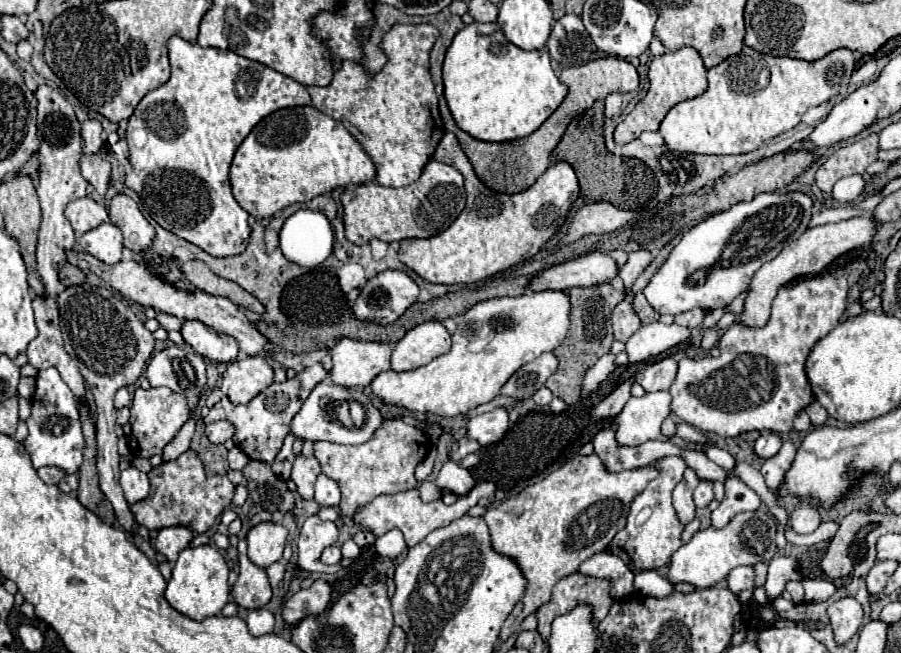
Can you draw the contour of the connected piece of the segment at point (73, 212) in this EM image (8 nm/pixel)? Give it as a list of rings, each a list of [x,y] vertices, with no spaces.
[[[91,197],[71,201],[65,209],[65,215],[67,215],[67,219],[73,225],[73,231],[77,235],[83,235],[83,233],[99,227],[109,217],[107,209]]]

